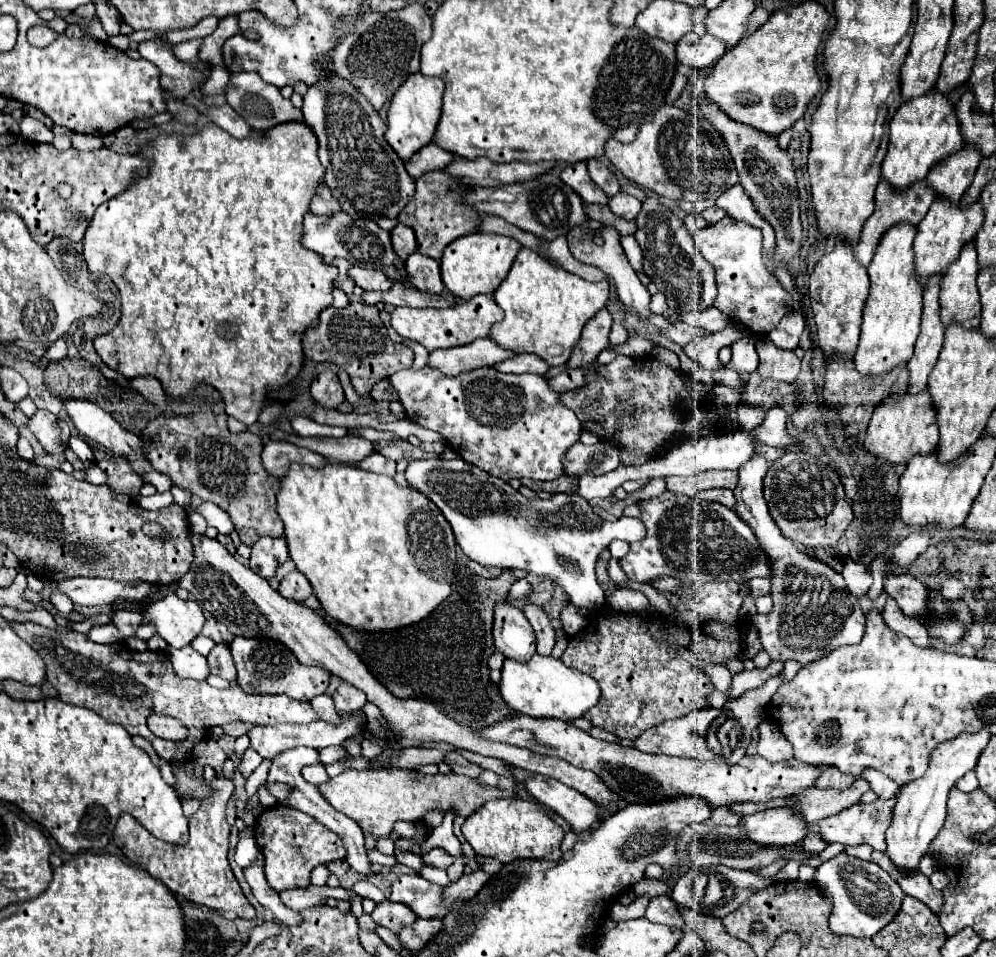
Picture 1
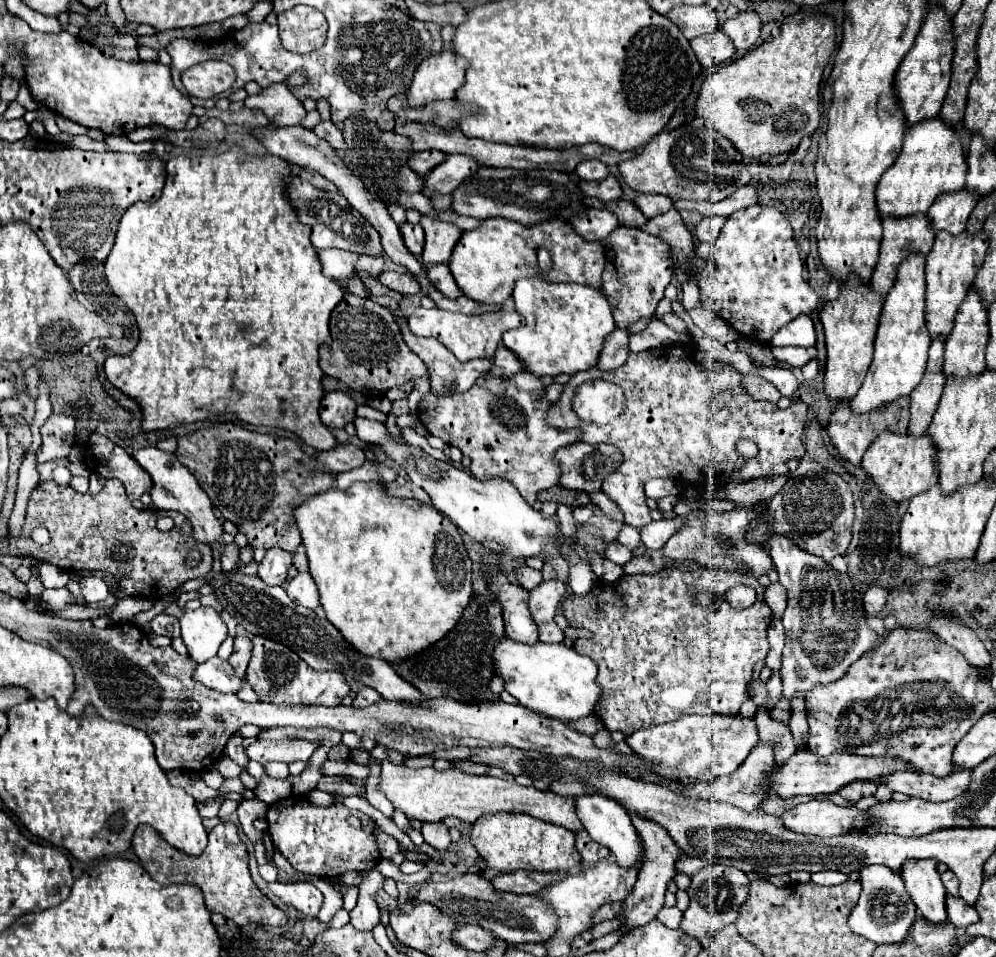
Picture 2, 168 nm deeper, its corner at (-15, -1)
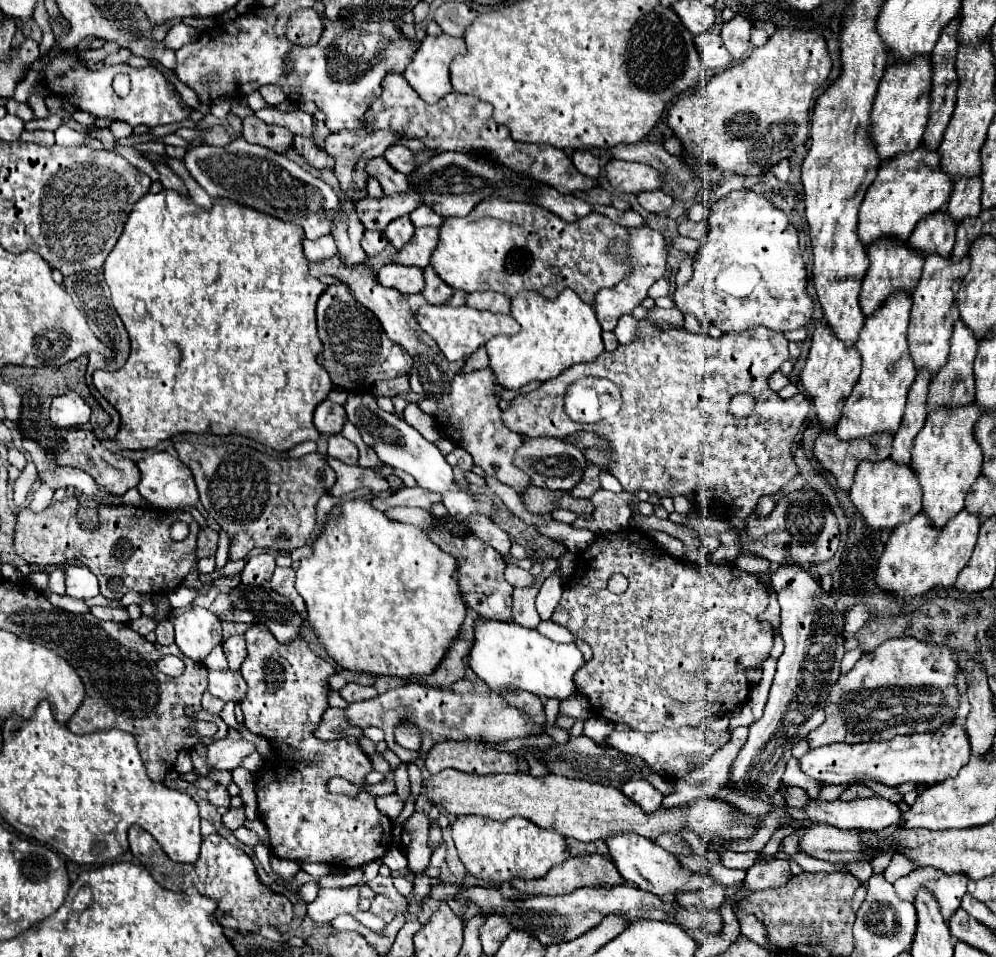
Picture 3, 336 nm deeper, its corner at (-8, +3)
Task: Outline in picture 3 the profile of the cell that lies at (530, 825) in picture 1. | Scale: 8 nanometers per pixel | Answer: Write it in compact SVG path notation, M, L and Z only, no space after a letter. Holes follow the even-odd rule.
M461 815L451 825L451 831L465 869L477 879L491 881L495 887L503 883L511 885L513 879L541 879L541 875L547 875L551 867L569 859L565 839L559 833L541 829L523 817L513 817L499 823L487 817Z

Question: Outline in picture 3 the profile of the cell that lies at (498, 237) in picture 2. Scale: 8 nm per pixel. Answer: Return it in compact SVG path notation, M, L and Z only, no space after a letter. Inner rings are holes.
M485 199L473 207L467 217L445 219L439 231L441 235L431 255L431 267L449 287L463 289L467 293L497 291L513 297L521 291L537 291L539 295L545 295L545 299L555 299L563 287L569 287L577 291L585 303L593 303L599 289L613 287L629 275L629 263L625 263L625 259L617 259L617 255L609 251L609 243L613 243L613 239L623 239L627 229L597 211L585 215L585 219L577 219L577 223L567 223L533 203Z

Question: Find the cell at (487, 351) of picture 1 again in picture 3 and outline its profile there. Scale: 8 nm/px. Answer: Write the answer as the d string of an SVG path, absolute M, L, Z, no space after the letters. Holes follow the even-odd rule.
M335 255L331 259L323 259L319 263L309 263L309 273L313 273L313 277L319 277L319 275L331 275L339 281L343 281L351 295L355 295L355 299L365 305L367 309L371 309L375 313L375 317L379 319L381 327L385 329L387 337L395 343L399 343L411 357L413 357L413 369L411 369L411 391L413 393L419 393L421 397L439 397L443 393L447 393L451 389L451 381L453 377L459 373L459 369L463 367L463 361L459 363L449 363L441 351L437 349L435 343L431 343L429 339L425 341L423 333L421 333L421 327L419 323L415 321L415 315L407 303L407 295L403 295L401 291L397 289L389 289L389 287L383 287L375 273L373 273L373 267L369 261L361 263L361 265L345 265L345 261Z

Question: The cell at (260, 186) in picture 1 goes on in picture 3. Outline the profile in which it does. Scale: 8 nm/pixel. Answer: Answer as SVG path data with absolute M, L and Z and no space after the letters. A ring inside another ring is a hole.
M163 189L157 195L147 193L133 207L129 221L125 223L123 235L119 237L115 249L109 253L103 273L111 289L111 301L119 313L129 337L131 337L131 355L127 363L117 373L95 371L93 385L97 391L119 411L121 427L115 435L119 449L153 449L159 441L171 439L177 433L213 433L213 435L243 435L255 439L275 451L289 451L297 443L317 441L319 431L313 425L315 407L329 395L333 383L329 375L317 363L317 355L323 351L323 345L317 337L315 325L315 303L325 291L325 285L309 275L307 259L303 255L303 231L299 225L283 223L275 217L257 213L249 207L237 205L227 199L217 199L211 211L197 207L193 201L183 199L177 191Z

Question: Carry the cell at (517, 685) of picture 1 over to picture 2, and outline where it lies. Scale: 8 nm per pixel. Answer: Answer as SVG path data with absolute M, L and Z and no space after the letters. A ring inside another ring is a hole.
M504 639L496 645L494 663L496 671L500 671L500 675L504 677L506 691L516 697L520 705L552 719L572 721L586 717L592 713L602 695L602 689L596 683L596 663L584 655L578 655L564 643L550 645L538 641L534 645L524 645L514 643L512 639Z

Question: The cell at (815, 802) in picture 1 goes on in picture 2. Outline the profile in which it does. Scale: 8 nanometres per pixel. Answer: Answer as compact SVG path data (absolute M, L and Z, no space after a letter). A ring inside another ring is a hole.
M896 771L896 775L888 775L888 779L880 779L878 785L886 785L892 791L906 793L908 797L920 797L926 801L950 801L964 791L968 791L968 785L972 783L970 771L958 771L948 777L934 777L934 775L922 775L922 773L908 773L908 771Z

